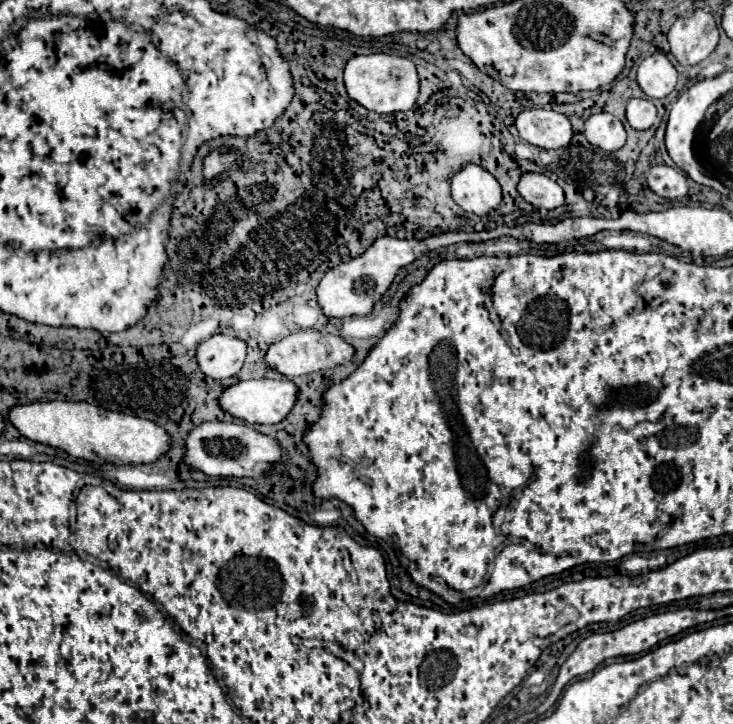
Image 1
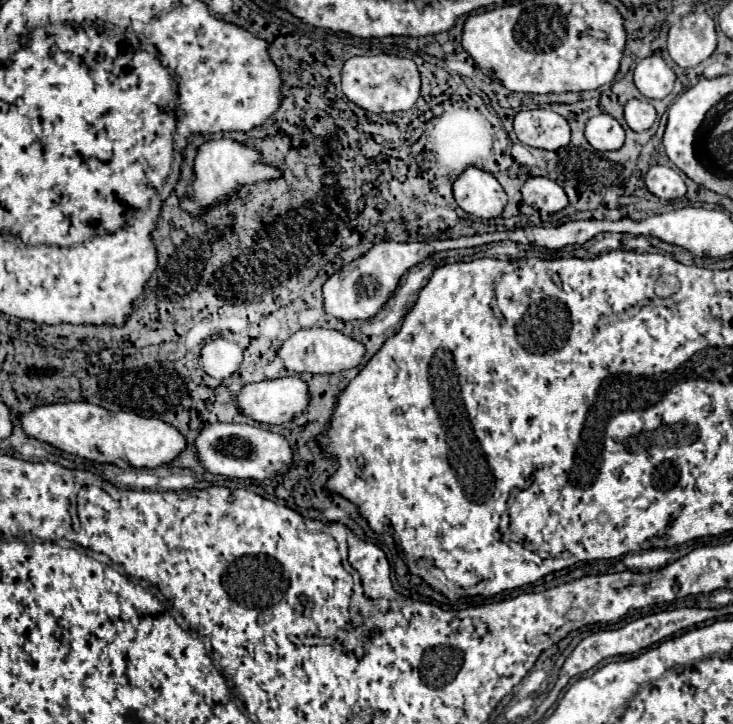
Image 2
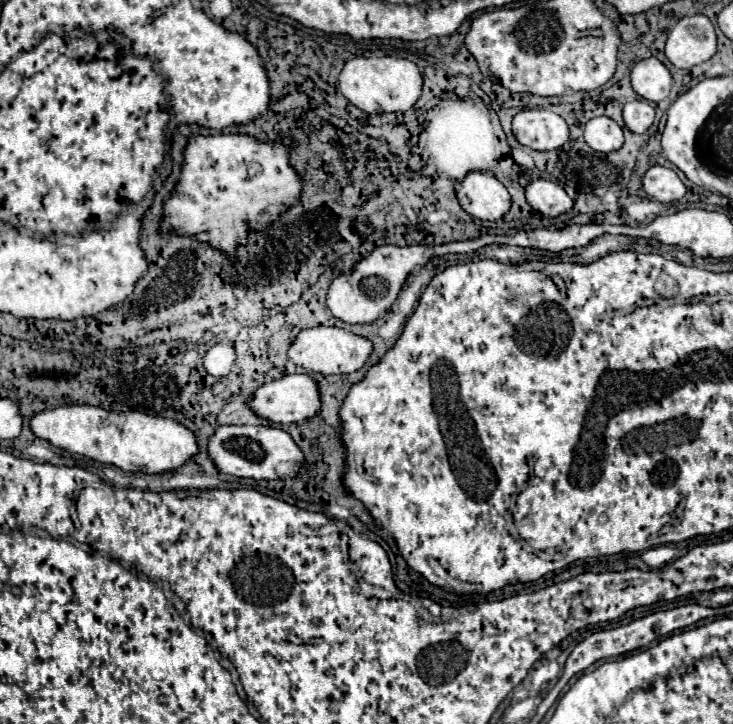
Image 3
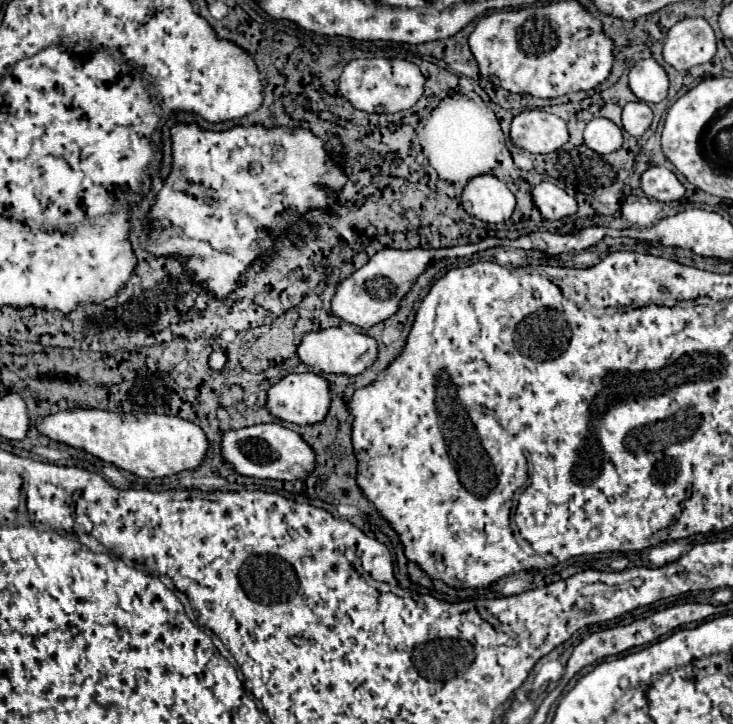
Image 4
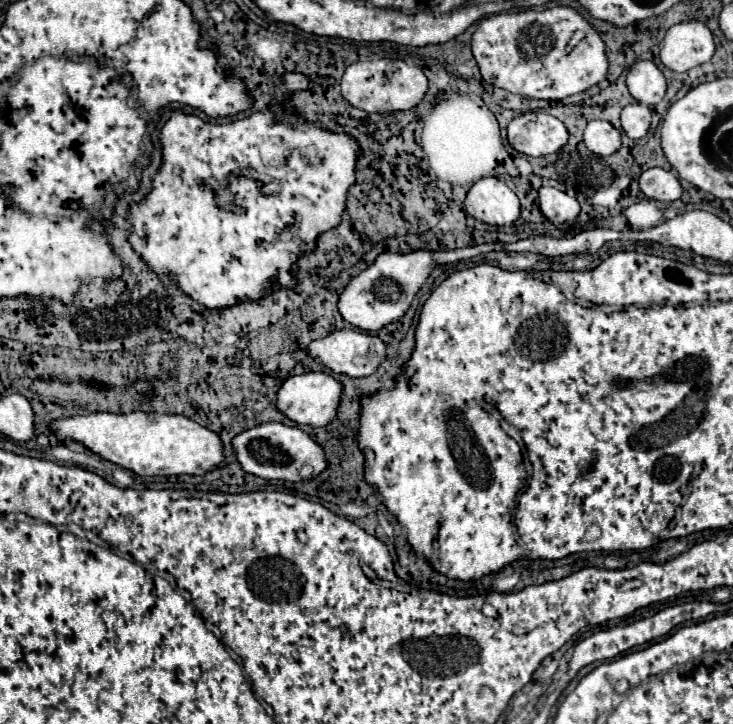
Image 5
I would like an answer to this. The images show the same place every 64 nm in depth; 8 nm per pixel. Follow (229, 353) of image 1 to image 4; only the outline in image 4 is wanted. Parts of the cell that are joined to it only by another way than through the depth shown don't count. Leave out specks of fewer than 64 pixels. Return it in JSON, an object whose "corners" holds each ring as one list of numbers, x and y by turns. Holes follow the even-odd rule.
{"corners":[[214,350,208,358,208,366,214,370,214,372,220,372,224,370,228,364,228,354,224,350]]}

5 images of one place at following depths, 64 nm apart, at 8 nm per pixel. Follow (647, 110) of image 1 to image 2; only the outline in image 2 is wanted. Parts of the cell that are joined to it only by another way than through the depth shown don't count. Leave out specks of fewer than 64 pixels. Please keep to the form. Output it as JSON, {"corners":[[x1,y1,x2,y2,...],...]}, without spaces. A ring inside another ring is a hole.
{"corners":[[630,100,624,106,624,118,634,132,644,132,654,124,656,110,648,100]]}

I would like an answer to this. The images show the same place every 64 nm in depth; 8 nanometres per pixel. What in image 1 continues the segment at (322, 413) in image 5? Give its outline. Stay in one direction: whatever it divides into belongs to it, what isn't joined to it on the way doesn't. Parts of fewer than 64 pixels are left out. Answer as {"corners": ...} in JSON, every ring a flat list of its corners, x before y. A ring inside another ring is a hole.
{"corners":[[266,378,230,384,218,396,220,408,246,424,278,424,292,410,294,402,296,402,296,386,290,380,266,380]]}

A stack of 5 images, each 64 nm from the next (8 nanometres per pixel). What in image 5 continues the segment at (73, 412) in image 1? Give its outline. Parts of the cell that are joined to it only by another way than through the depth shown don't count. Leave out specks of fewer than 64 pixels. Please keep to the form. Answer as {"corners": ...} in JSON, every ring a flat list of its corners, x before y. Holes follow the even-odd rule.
{"corners":[[92,412,80,416,58,418,50,422,50,432,62,440,84,444,94,454,114,462,138,476,176,476,176,474,204,474,222,464,222,444,214,432,176,414,110,414]]}

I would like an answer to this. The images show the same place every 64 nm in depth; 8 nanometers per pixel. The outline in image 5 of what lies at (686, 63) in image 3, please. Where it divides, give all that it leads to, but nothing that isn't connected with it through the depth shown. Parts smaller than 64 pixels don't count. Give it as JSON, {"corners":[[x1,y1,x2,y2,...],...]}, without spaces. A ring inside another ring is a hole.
{"corners":[[688,20,674,24,662,42,660,60,674,72,688,72,714,56,714,36,704,22]]}

